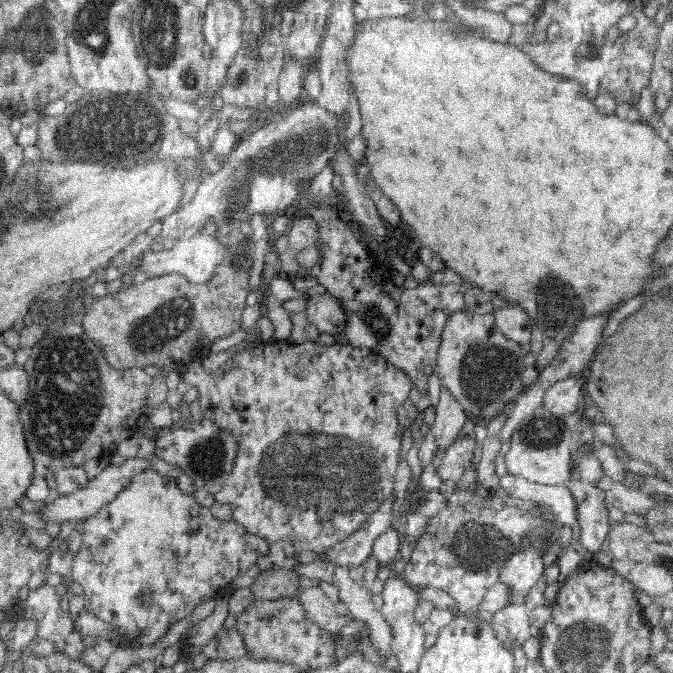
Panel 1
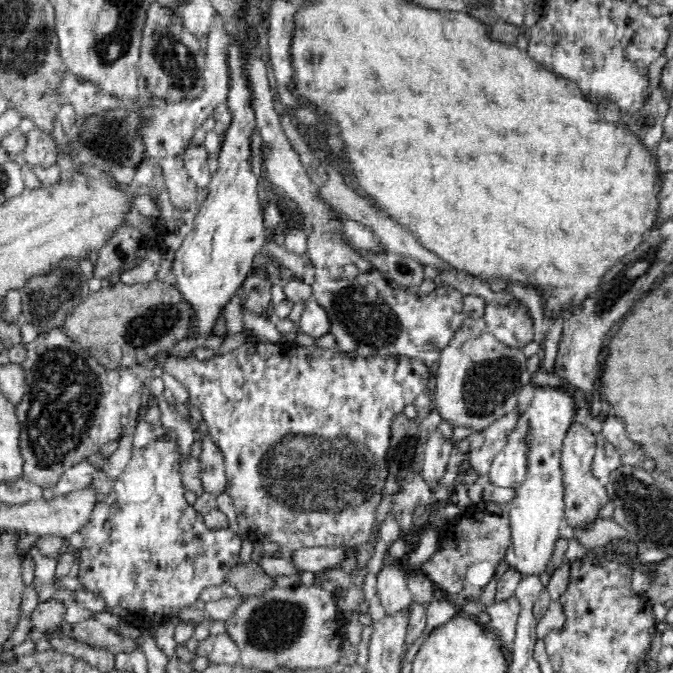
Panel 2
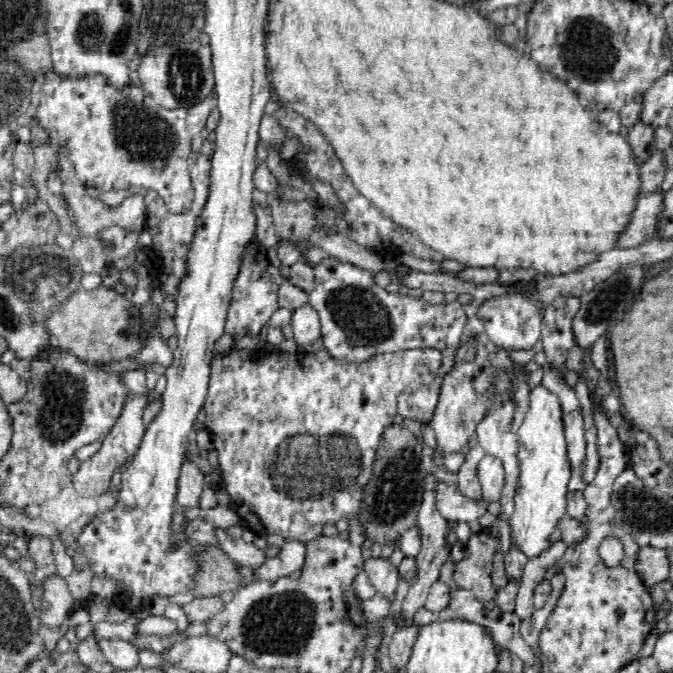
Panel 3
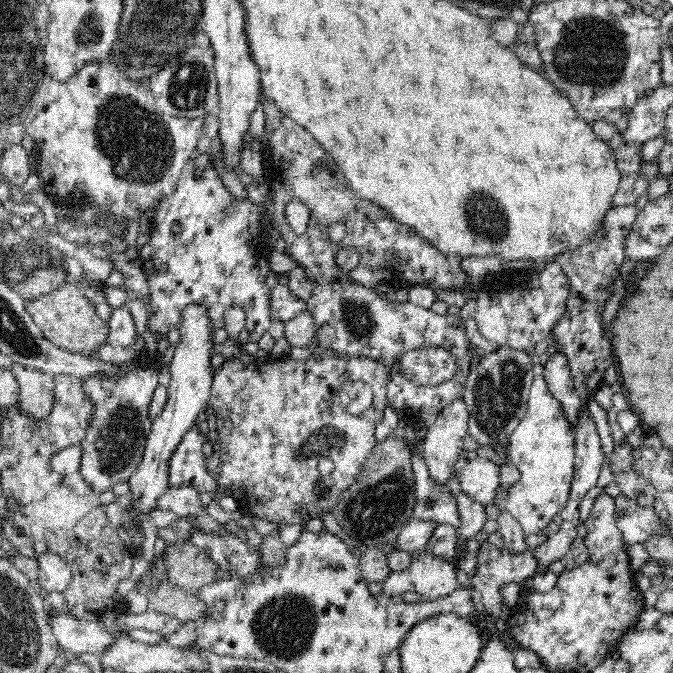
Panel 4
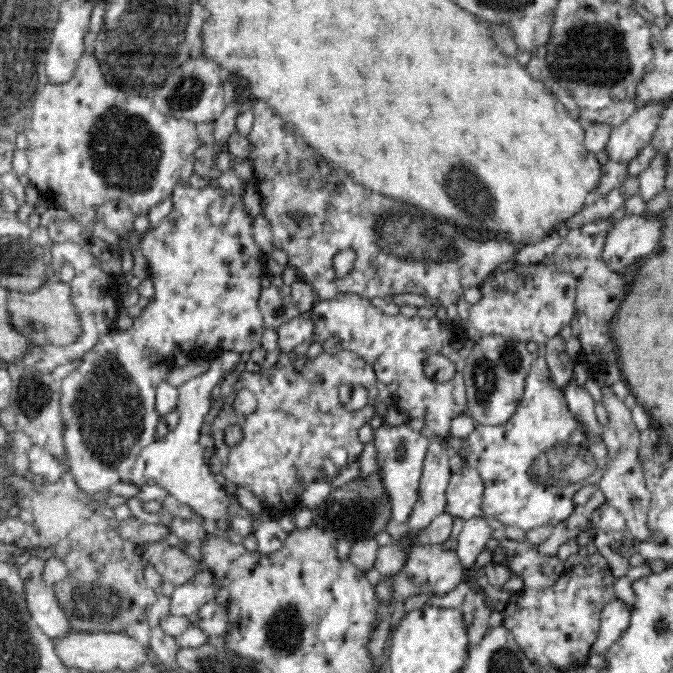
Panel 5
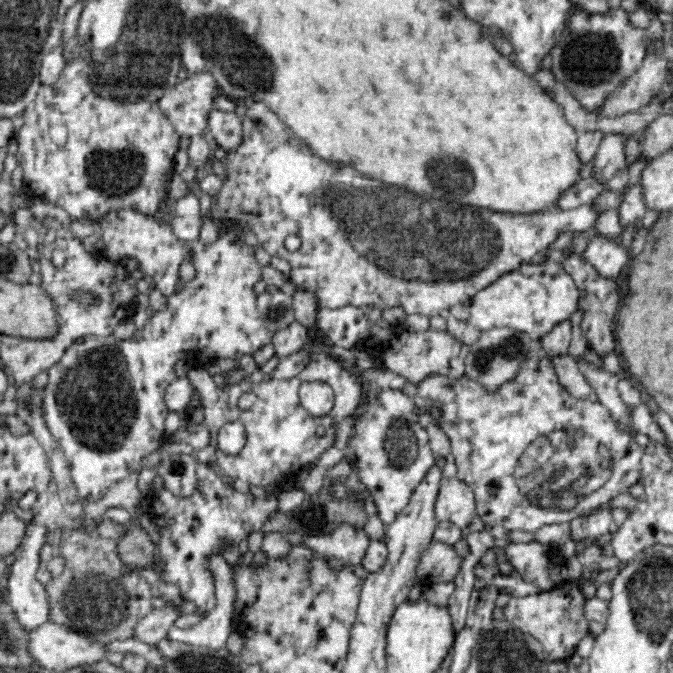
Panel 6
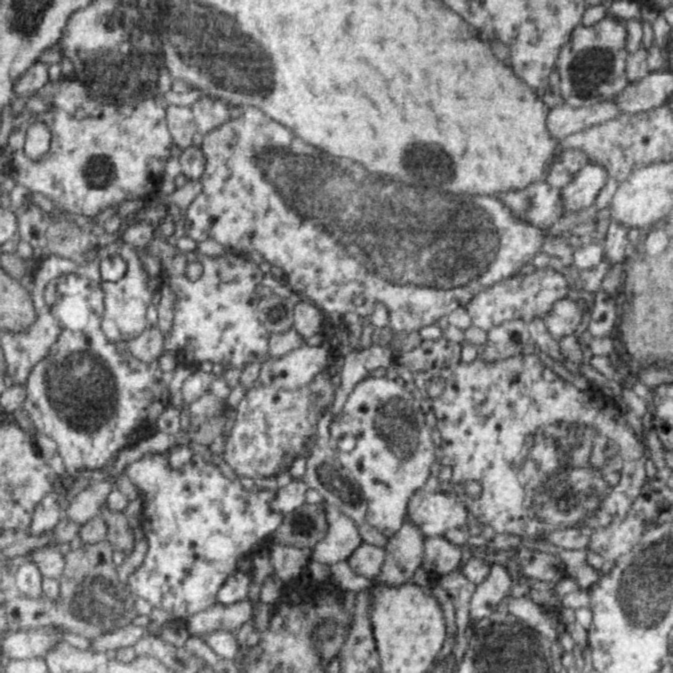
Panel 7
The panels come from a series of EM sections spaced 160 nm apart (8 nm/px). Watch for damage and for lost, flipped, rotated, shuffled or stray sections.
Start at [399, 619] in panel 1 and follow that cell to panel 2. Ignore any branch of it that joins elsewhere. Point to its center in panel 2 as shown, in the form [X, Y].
[392, 589]

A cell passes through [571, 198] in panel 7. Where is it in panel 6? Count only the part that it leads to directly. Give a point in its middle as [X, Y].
[612, 157]

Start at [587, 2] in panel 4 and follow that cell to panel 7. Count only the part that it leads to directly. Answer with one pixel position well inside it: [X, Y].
[593, 66]

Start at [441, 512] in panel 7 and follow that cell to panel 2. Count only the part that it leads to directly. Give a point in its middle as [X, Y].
[510, 468]

